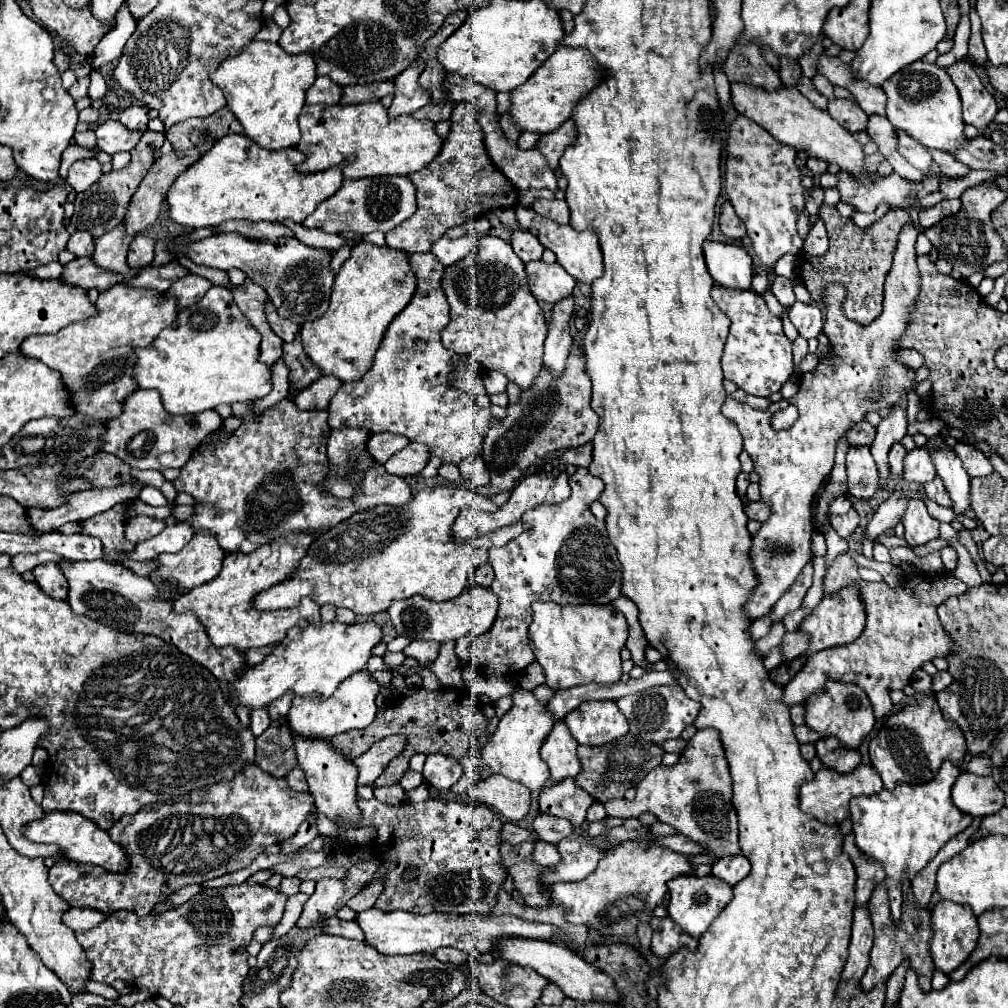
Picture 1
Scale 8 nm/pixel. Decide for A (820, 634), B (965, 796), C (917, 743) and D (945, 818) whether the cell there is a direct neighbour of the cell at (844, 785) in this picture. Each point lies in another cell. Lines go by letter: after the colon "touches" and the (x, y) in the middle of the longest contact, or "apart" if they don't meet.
A: apart
B: apart
C: touches (878, 773)
D: touches (860, 797)

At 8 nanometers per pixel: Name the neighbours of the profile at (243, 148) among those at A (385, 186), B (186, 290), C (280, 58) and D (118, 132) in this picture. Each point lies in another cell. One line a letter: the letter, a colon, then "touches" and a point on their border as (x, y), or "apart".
A: touches (321, 202)
B: apart
C: touches (263, 147)
D: apart

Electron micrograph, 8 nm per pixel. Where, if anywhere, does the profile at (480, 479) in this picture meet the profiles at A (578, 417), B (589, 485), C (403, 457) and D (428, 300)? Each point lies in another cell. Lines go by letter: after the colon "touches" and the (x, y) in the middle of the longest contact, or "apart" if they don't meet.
A: touches (486, 467)
B: apart
C: apart
D: touches (468, 456)

